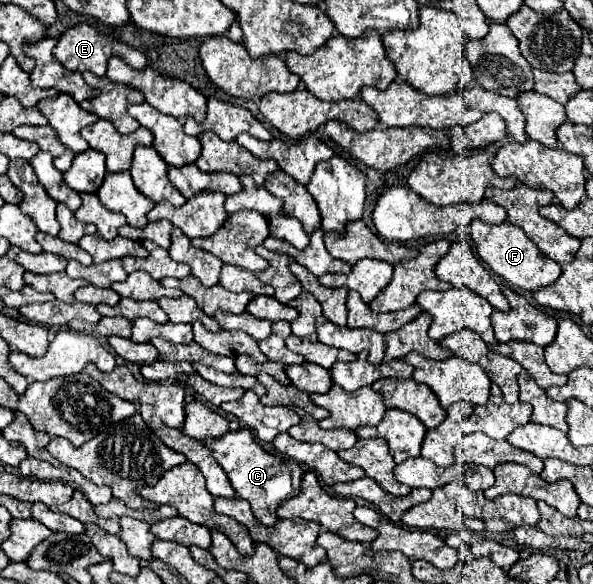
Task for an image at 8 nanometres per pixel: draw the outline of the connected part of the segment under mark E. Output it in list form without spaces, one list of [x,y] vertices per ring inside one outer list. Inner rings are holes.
[[[78,24],[78,26],[66,30],[66,32],[60,36],[60,40],[58,40],[56,48],[54,48],[54,58],[56,58],[66,70],[70,70],[70,72],[86,72],[86,70],[90,70],[92,74],[96,74],[96,76],[100,76],[100,78],[106,76],[106,66],[108,66],[108,60],[110,60],[112,56],[124,58],[124,60],[126,60],[128,64],[132,64],[132,68],[136,68],[136,70],[146,68],[146,56],[144,56],[142,52],[138,52],[138,50],[126,46],[124,42],[120,42],[120,40],[112,38],[112,36],[106,36],[106,34],[98,32],[94,26],[88,26],[88,24]]]

